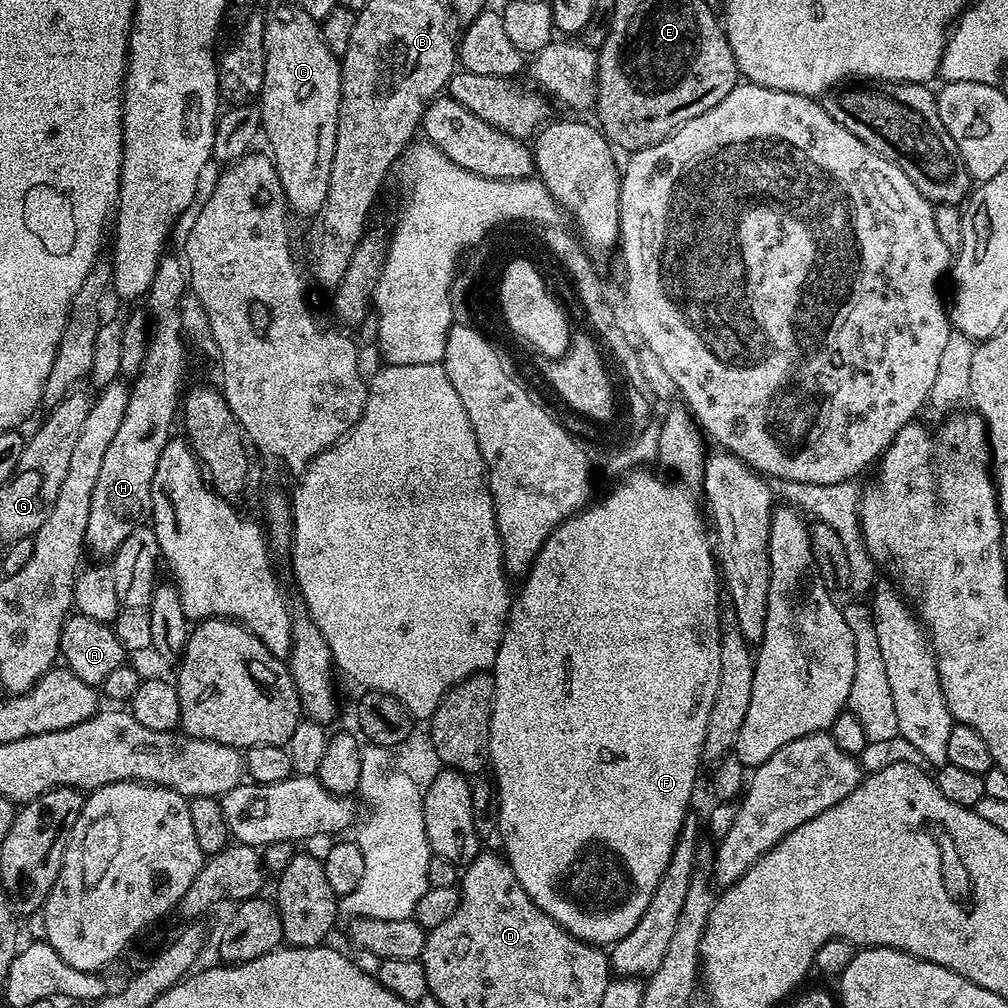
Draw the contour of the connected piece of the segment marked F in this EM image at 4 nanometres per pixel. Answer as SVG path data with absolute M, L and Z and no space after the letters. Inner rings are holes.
M632 470L625 475L621 475L615 481L617 484L600 501L597 499L581 508L573 516L569 516L546 538L542 550L538 550L531 568L523 577L522 583L524 585L521 586L520 593L515 593L512 607L508 609L508 623L504 625L504 637L498 646L496 660L492 663L490 669L496 682L496 689L494 690L492 717L490 718L488 759L490 770L496 775L498 790L500 791L500 830L498 836L501 841L504 839L503 855L506 857L508 865L514 870L514 878L518 878L522 890L526 890L526 894L530 894L534 906L538 906L543 912L550 914L550 918L554 918L554 922L558 922L558 926L562 926L574 938L597 946L611 946L617 944L622 938L626 938L626 934L630 934L630 930L634 930L634 926L638 926L642 914L646 914L646 906L650 906L650 898L654 894L654 890L658 890L658 878L662 878L662 874L670 862L670 854L674 854L674 846L684 821L689 819L690 816L688 803L692 800L692 791L696 788L696 775L700 772L700 764L702 765L706 722L710 710L714 706L714 694L718 694L718 678L722 674L722 642L720 641L720 613L722 608L721 605L719 606L720 600L722 604L722 580L718 575L718 560L714 555L714 544L710 539L705 517L704 520L700 517L695 502L683 492L685 489L679 483L676 483L677 485L667 484L666 481L659 480L654 473L644 471L648 470Z

